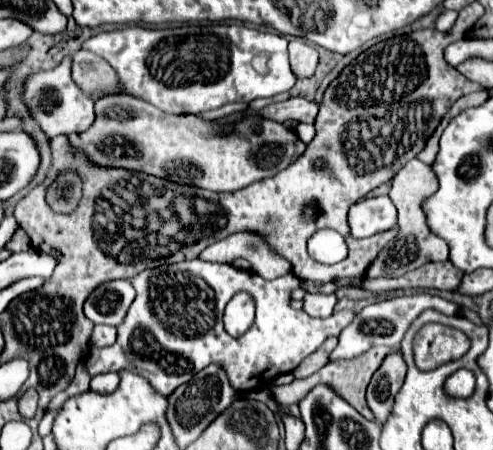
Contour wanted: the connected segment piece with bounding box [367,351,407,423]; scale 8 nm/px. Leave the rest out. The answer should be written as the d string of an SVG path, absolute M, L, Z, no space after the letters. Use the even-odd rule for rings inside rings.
M401 351L389 353L383 359L381 367L373 373L373 379L367 387L367 403L379 423L385 423L385 419L389 417L393 399L403 385L405 373L407 373L407 365Z

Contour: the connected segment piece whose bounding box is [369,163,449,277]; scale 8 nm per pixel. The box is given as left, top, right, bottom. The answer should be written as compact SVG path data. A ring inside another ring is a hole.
M423 163L423 187L421 187L421 191L391 191L391 199L399 211L399 235L391 241L391 247L385 247L381 251L377 263L373 263L373 267L369 269L369 277L379 277L379 275L381 277L399 277L407 271L421 267L423 263L449 259L449 245L441 237L431 233L429 225L427 225L425 211L423 211L423 203L421 203L421 199L427 199L435 191L437 191L437 177L435 177L433 169L425 163Z

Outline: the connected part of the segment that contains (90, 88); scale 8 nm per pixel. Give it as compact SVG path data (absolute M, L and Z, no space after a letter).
M79 49L73 55L73 79L89 97L97 97L117 87L117 75L113 69L87 49Z

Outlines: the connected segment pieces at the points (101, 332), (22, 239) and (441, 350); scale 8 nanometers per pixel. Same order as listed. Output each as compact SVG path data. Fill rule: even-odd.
M95 325L93 335L91 335L91 345L93 345L93 347L107 347L107 345L113 345L113 343L115 343L115 333L117 333L115 327L109 327L109 325Z
M19 229L17 235L13 235L13 241L9 243L7 249L11 249L11 251L25 251L25 249L29 249L29 247L31 247L31 241L29 241L27 233L25 233L23 229Z
M429 323L419 329L415 337L415 363L421 371L437 369L467 353L467 339L453 339L453 333L446 335L446 330L438 323Z

